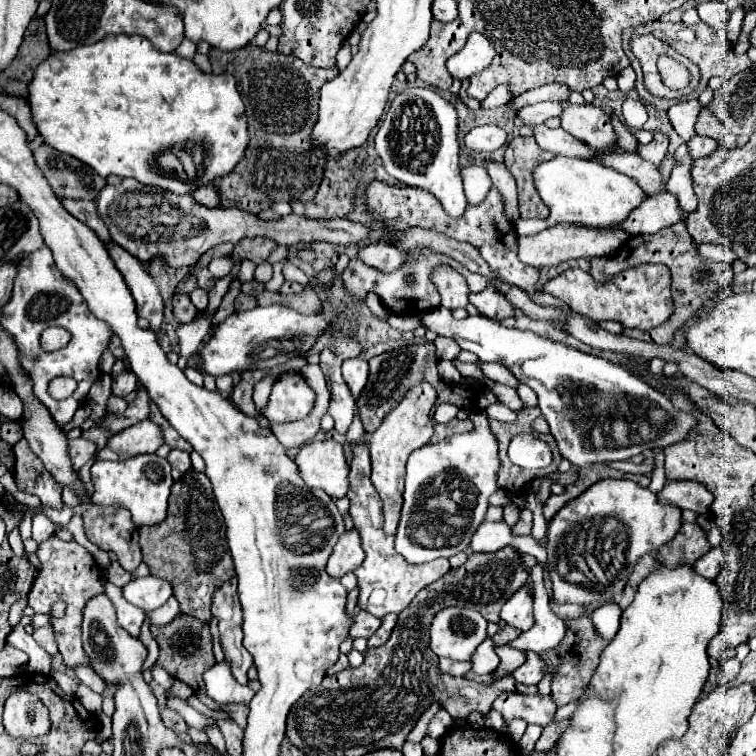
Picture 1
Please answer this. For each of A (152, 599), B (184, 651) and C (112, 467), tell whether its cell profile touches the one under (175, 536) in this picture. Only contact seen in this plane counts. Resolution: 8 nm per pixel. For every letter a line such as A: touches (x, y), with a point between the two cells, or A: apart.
A: touches (165, 579)
B: touches (194, 618)
C: touches (167, 509)

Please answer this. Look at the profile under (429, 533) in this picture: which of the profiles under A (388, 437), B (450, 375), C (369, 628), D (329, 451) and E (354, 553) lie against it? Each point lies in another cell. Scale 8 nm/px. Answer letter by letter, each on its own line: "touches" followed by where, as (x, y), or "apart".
A: touches (403, 485)
B: apart
C: apart
D: apart
E: apart

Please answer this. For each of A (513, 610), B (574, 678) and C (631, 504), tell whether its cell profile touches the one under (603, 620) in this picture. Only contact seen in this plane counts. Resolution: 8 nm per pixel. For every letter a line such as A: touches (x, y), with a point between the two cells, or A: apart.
A: apart
B: touches (595, 628)
C: touches (610, 601)

